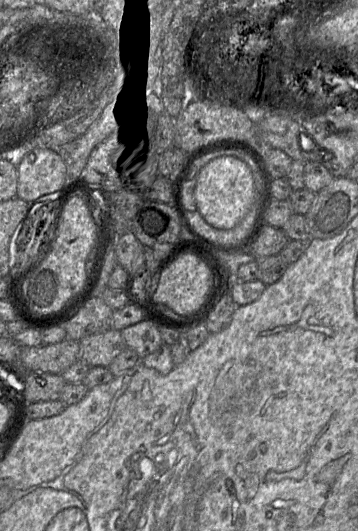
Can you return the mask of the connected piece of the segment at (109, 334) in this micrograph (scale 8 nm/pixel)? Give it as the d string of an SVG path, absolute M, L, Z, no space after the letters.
M116 329L87 336L79 343L79 360L85 361L90 367L108 367L126 348L121 331Z

